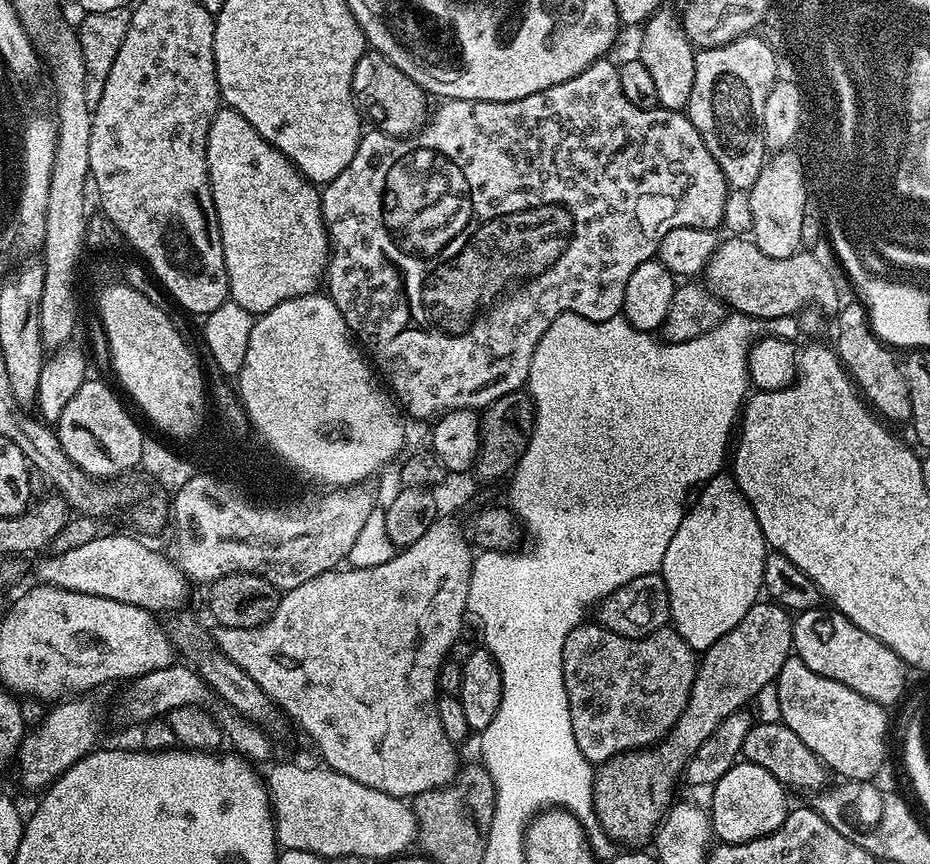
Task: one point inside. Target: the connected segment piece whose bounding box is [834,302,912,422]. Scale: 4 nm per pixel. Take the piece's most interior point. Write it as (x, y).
(879, 378)

